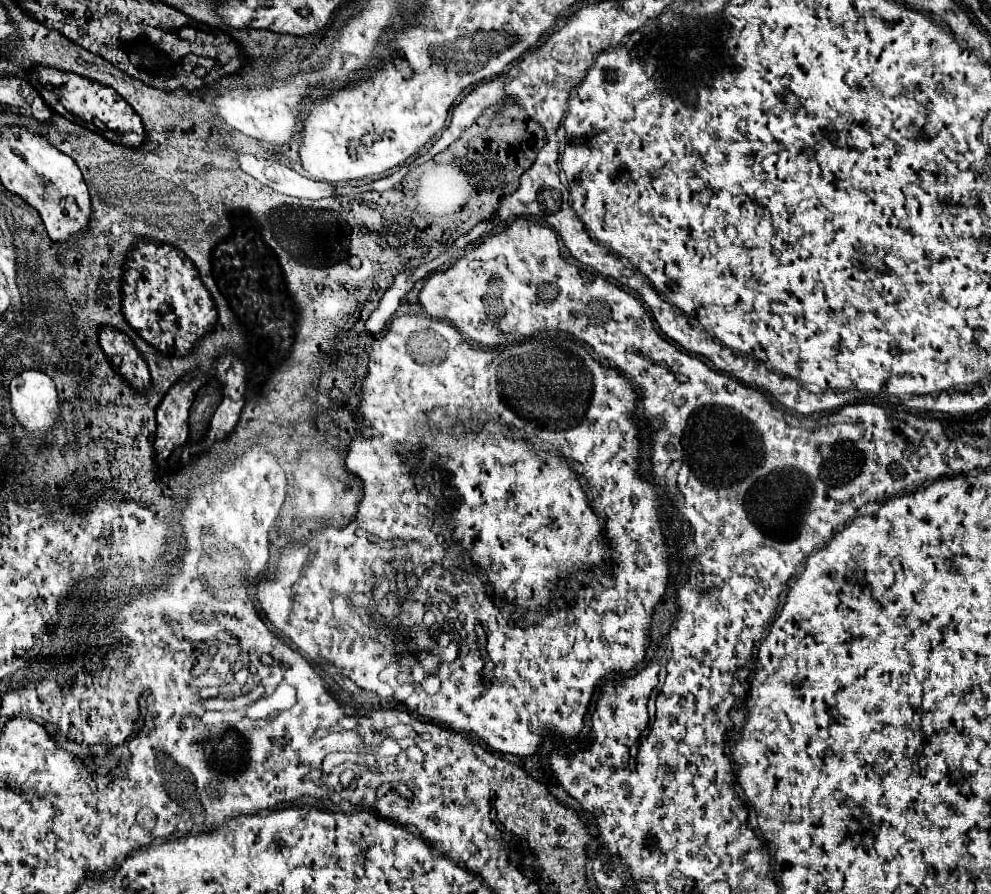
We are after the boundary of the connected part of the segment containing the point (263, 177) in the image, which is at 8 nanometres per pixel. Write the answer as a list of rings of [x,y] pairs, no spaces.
[[[250,154],[240,156],[240,166],[246,170],[250,176],[260,180],[262,184],[270,186],[276,192],[296,196],[296,198],[330,198],[336,196],[336,186],[330,182],[318,182],[310,180],[306,171],[304,178],[296,170],[276,162],[276,160],[264,160],[264,158],[254,158]]]

